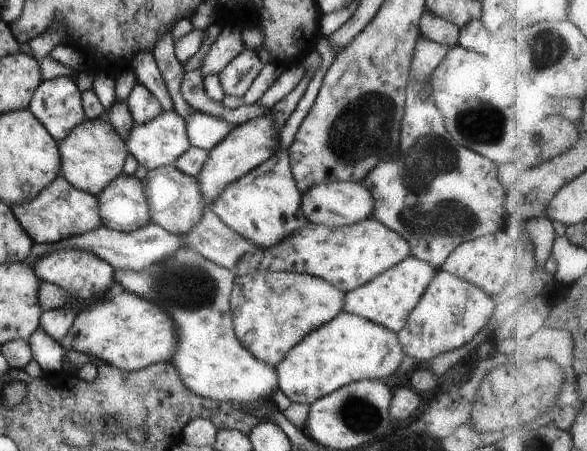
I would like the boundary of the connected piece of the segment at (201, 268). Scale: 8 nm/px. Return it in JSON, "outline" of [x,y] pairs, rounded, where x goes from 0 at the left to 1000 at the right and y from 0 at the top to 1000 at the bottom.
{"outline":[[[307,541],[305,554],[286,579],[244,603],[198,596],[193,621],[201,630],[203,643],[213,641],[257,663],[291,696],[305,736],[305,763],[290,800],[312,840],[313,854],[327,865],[327,871],[368,891],[424,896],[463,885],[475,863],[475,840],[470,816],[428,785],[400,741],[390,670],[400,614],[399,599],[375,592]]]}

